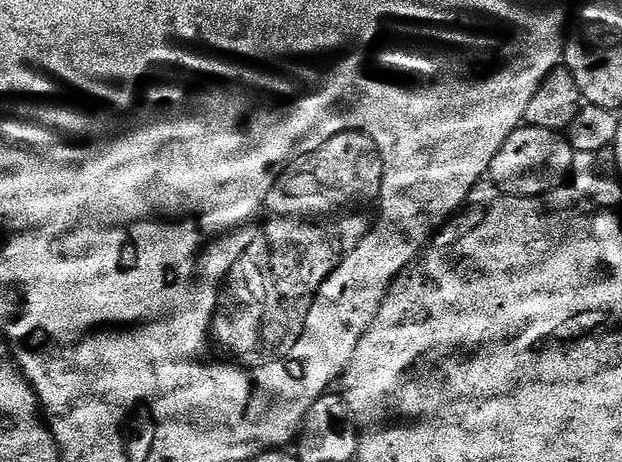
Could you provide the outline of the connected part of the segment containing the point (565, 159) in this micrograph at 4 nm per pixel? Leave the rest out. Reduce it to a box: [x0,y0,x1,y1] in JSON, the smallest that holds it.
[489,124,575,195]

